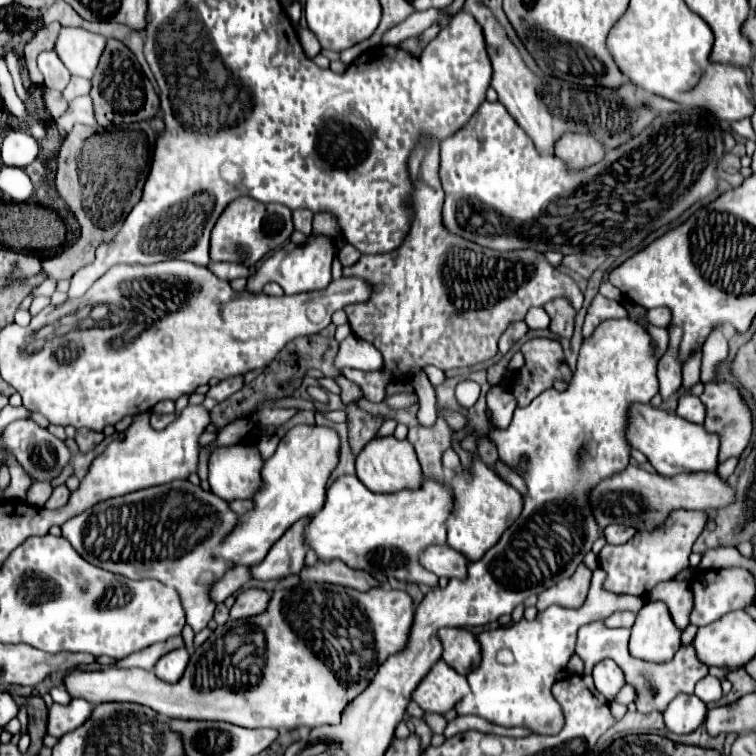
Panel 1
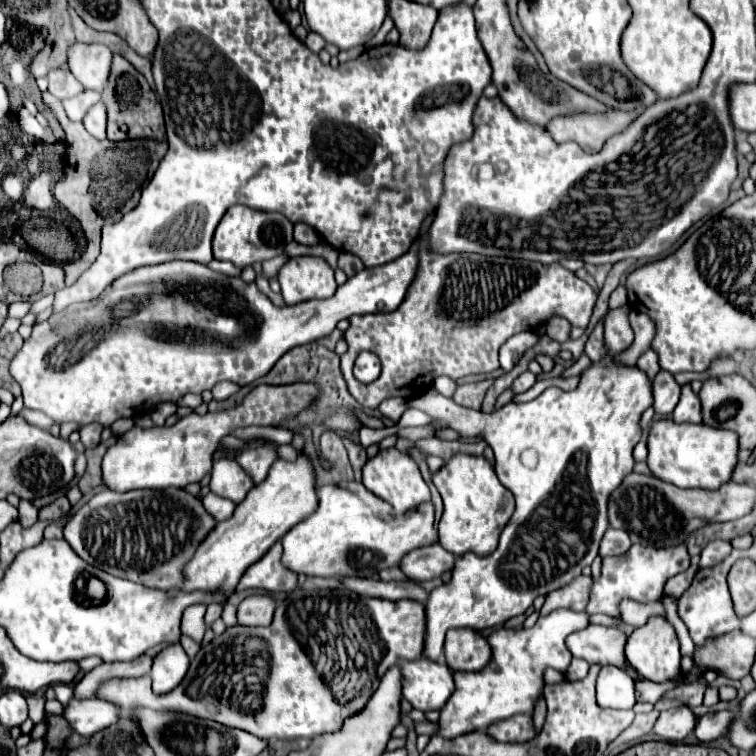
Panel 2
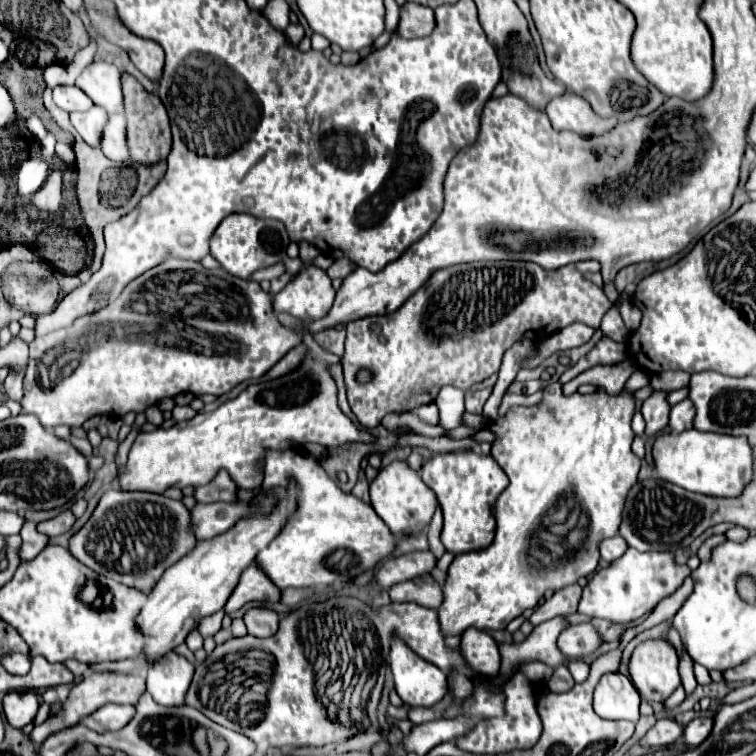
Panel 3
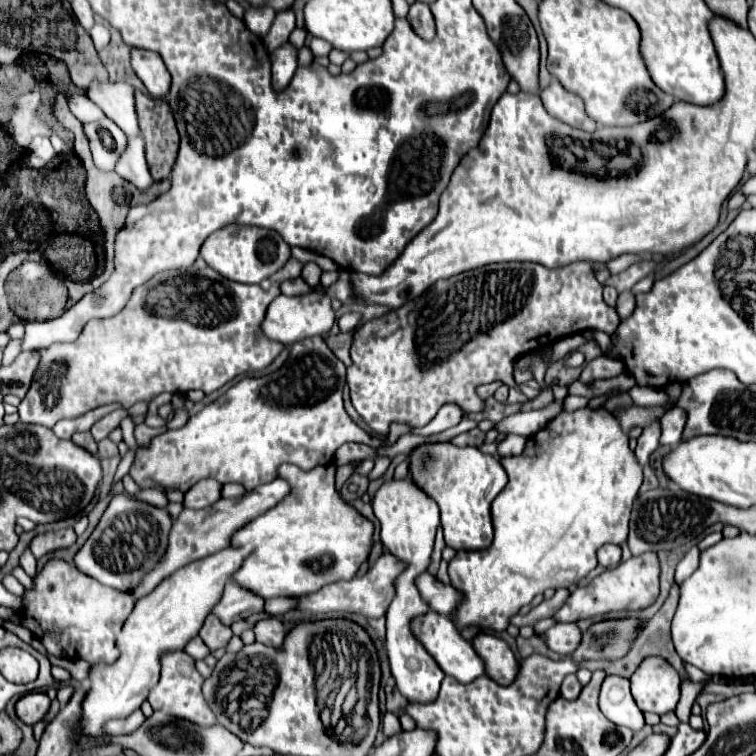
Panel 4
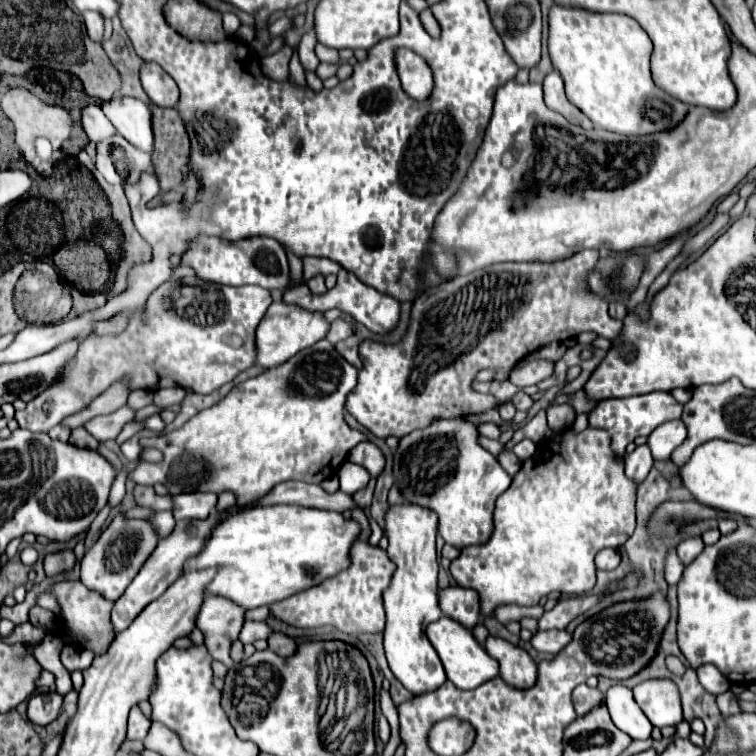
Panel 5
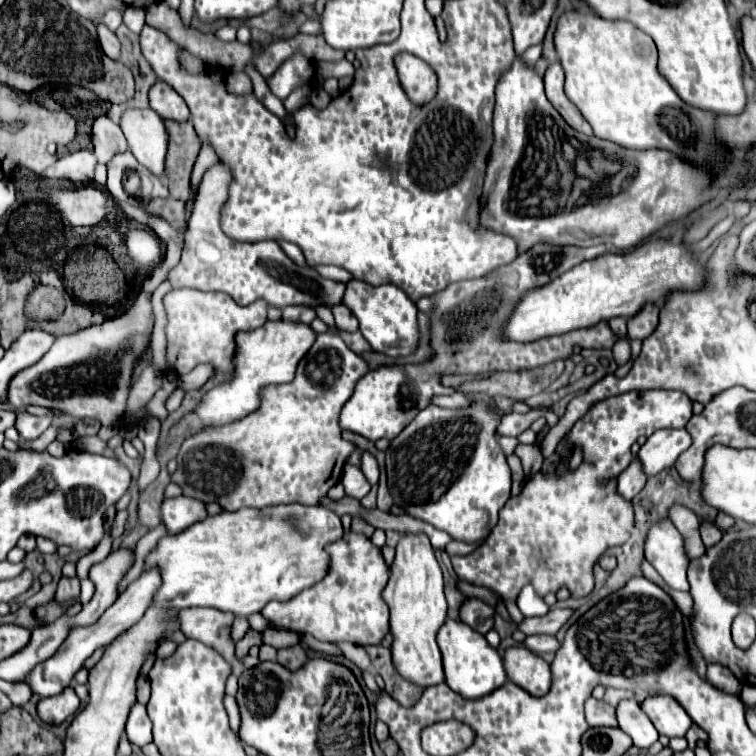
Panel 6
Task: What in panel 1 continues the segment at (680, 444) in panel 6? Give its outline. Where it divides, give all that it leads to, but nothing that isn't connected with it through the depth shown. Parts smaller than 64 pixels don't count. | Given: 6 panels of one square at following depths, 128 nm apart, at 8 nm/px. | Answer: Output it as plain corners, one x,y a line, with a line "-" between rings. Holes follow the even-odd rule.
702,350
692,352
688,362
684,362
684,370
682,370
684,386
692,386
692,384
700,382
700,364
702,364
-
684,396
678,402
676,414
686,418
686,420
690,420
690,422
694,422
694,424
704,424
706,410
704,410
704,404
700,402
698,396

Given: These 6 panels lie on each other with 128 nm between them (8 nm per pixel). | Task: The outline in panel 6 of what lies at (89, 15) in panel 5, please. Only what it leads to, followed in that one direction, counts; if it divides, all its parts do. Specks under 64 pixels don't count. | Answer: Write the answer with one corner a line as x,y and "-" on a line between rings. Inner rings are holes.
98,24
96,30
98,30
98,40
100,40
102,50
104,50
110,58
116,58
116,60
118,60
118,54
120,54
120,40
116,38
116,34
110,32
104,24

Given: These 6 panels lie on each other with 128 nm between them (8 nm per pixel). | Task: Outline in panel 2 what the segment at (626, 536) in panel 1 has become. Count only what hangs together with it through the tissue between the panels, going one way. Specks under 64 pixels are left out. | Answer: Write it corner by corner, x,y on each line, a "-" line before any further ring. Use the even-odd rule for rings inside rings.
608,528
604,538
602,538
602,544
600,544
600,556
614,556
614,554
624,554
628,552
630,548
630,538
624,530
614,530
614,528

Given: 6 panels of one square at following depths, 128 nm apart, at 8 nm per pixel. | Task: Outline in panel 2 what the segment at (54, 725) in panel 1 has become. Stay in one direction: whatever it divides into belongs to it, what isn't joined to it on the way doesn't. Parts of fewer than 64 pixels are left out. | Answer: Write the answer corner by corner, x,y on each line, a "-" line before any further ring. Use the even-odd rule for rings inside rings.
72,698
64,708
64,718
70,728
80,736
92,736
110,724
116,724
120,716
118,706
106,700
76,700

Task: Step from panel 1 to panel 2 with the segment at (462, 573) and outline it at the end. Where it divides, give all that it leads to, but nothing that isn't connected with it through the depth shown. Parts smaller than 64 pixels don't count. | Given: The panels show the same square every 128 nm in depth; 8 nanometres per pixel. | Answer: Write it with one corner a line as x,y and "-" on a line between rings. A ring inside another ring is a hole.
440,544
422,546
408,552
402,560
402,572
416,582
432,580
442,576
444,572
452,570
456,564
456,556
444,550

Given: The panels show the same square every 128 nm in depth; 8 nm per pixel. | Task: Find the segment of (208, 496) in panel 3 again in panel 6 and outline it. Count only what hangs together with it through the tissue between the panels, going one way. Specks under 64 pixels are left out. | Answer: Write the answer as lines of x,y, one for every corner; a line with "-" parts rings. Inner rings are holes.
176,496
176,498
166,498
162,502
160,510
160,522
166,524
170,534
178,534
192,524
204,520
208,516
206,504
200,500
192,500
186,496

